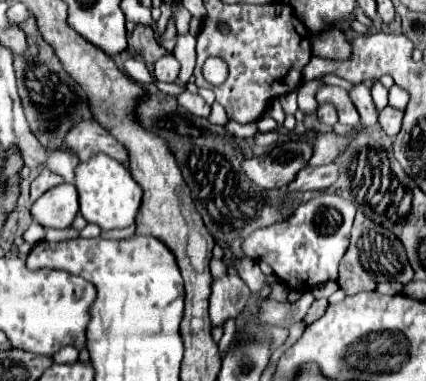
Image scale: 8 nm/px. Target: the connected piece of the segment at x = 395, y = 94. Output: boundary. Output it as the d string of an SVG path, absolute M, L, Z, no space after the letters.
M392 85L390 87L390 95L388 95L388 103L400 111L406 109L406 103L408 103L408 93L404 89L400 89L398 85Z

